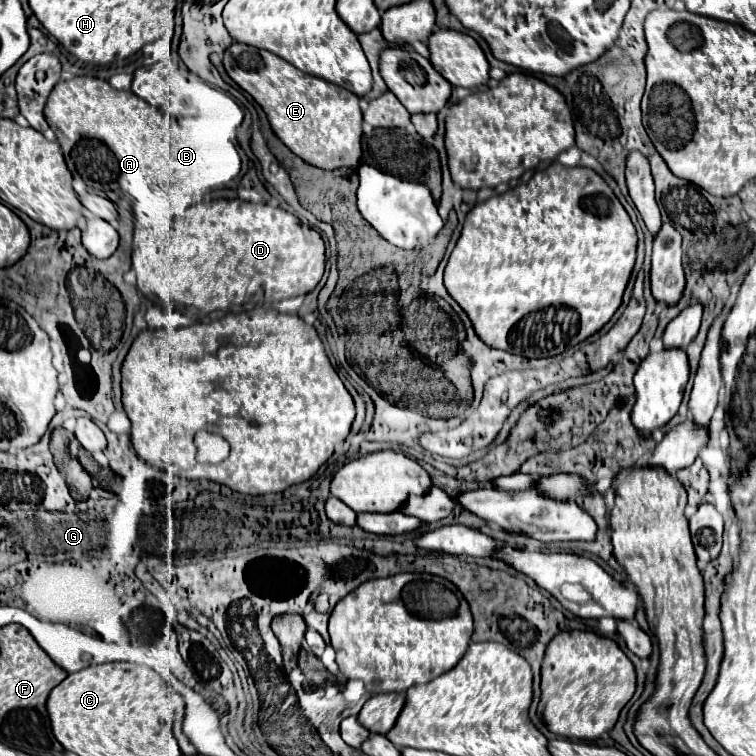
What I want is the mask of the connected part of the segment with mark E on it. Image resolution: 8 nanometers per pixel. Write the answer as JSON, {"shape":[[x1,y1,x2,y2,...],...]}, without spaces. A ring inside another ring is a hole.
{"shape":[[233,43,225,51,223,65,227,75,263,107,273,133,303,161,319,169,359,165,363,117,357,95,299,71,265,49,245,43]]}

